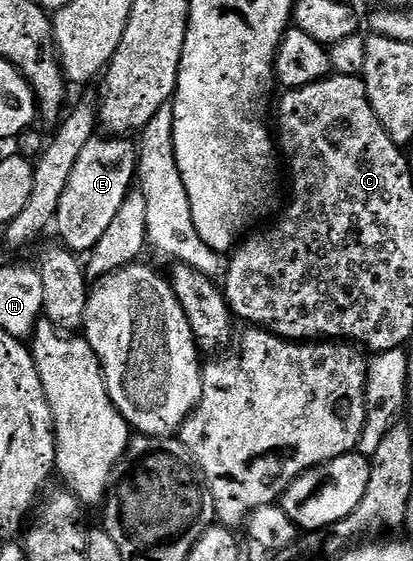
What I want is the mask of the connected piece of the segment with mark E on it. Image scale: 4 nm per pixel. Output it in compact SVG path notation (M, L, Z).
M95 136L86 144L86 148L78 155L77 163L66 183L66 190L62 193L61 202L54 221L54 230L60 233L59 241L77 255L87 255L89 250L102 240L106 228L110 228L114 216L118 216L118 208L122 208L122 200L126 200L128 191L133 189L138 178L138 146L135 141L124 136Z

